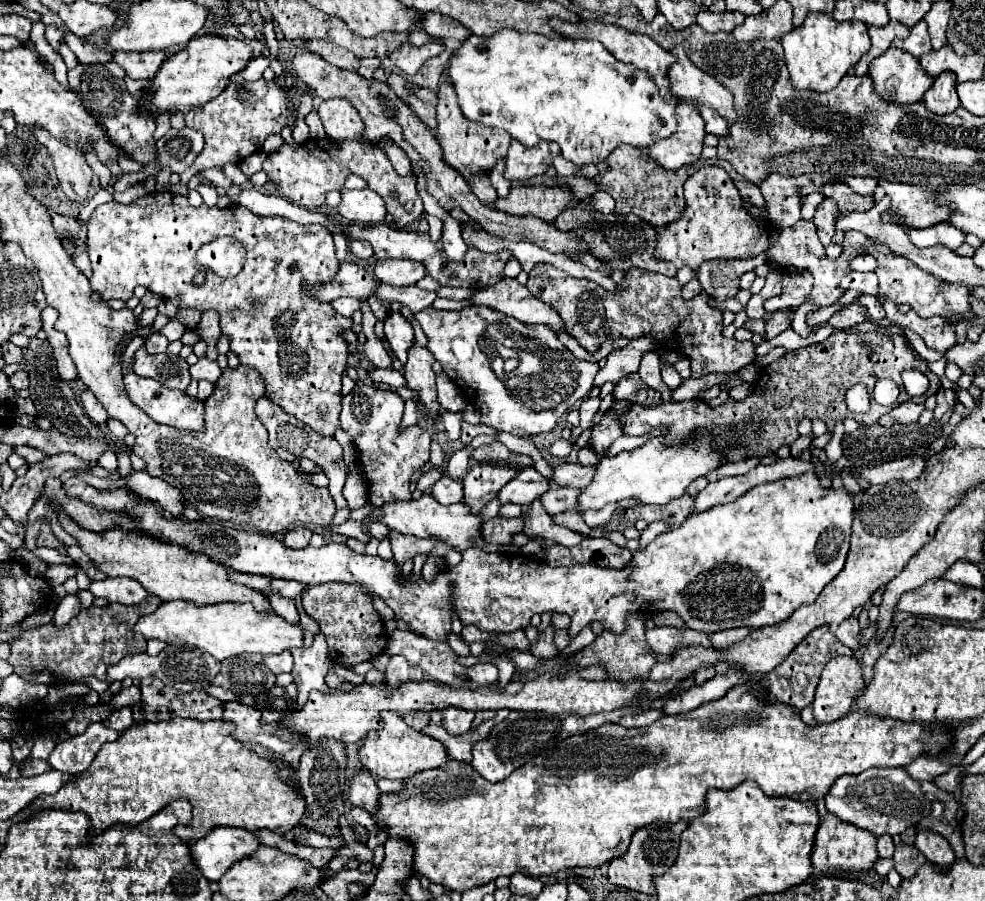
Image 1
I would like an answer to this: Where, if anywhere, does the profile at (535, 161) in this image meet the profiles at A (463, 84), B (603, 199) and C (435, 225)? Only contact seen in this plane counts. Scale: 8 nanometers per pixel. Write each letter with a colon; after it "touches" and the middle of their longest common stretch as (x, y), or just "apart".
A: touches (537, 143)
B: apart
C: apart

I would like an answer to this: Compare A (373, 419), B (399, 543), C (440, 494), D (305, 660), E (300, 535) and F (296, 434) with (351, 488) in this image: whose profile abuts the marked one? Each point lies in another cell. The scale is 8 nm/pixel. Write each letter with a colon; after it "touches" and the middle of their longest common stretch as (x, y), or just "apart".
A: touches (367, 489)
B: apart
C: apart
D: apart
E: apart
F: touches (342, 490)

